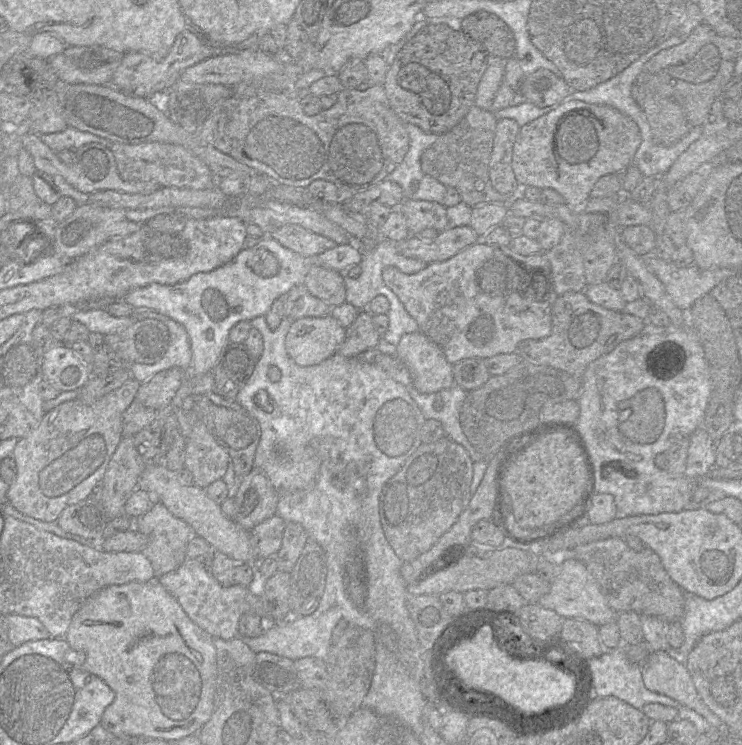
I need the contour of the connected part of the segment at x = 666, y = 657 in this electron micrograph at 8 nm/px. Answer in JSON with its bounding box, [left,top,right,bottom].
[641,652,723,729]

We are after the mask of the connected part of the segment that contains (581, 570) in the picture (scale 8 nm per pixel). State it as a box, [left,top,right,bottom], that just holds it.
[538,559,618,627]

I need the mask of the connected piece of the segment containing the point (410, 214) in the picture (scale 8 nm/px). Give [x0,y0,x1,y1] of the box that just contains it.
[393,199,449,235]

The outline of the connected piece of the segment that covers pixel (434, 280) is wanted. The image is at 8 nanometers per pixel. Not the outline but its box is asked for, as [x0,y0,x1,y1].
[382,237,558,365]

